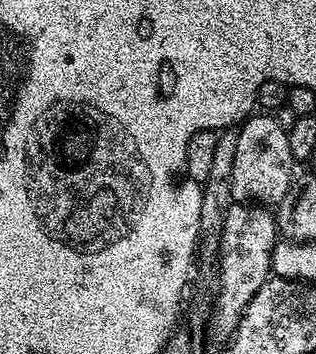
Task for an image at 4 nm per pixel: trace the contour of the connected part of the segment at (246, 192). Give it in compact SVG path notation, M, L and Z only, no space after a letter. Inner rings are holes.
M254 113L237 128L236 161L232 161L232 181L230 182L230 198L235 203L251 205L276 205L288 193L288 185L296 174L296 160L292 157L292 149L288 149L286 131L270 113Z

